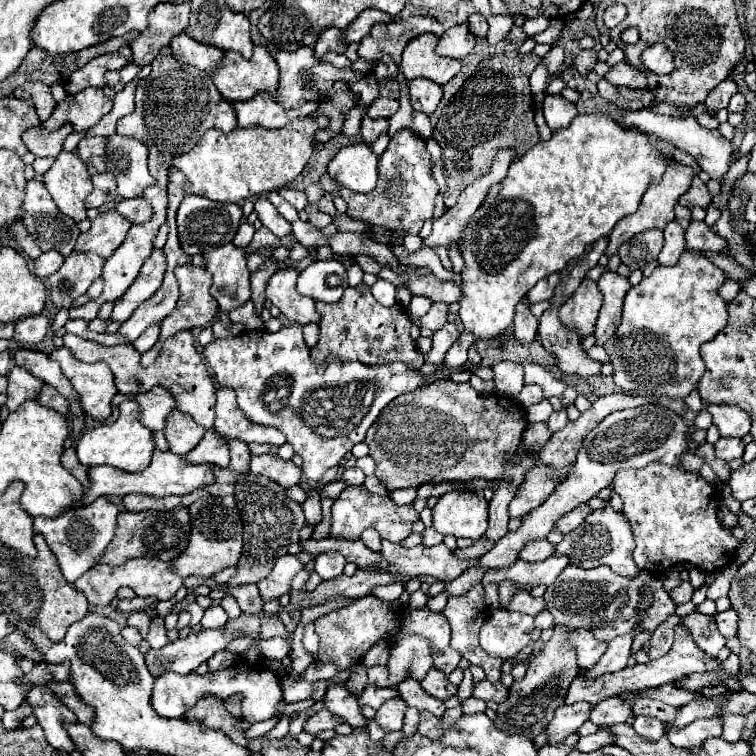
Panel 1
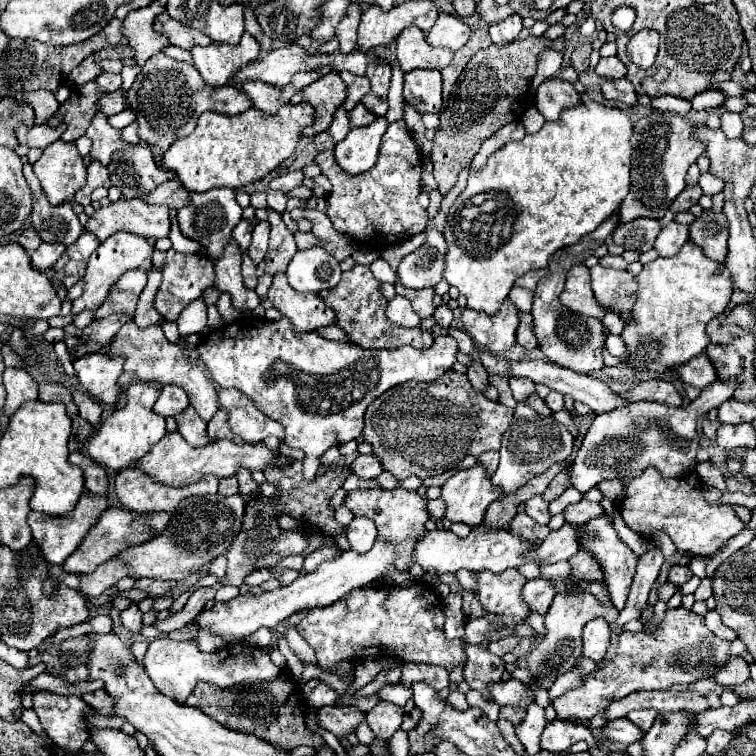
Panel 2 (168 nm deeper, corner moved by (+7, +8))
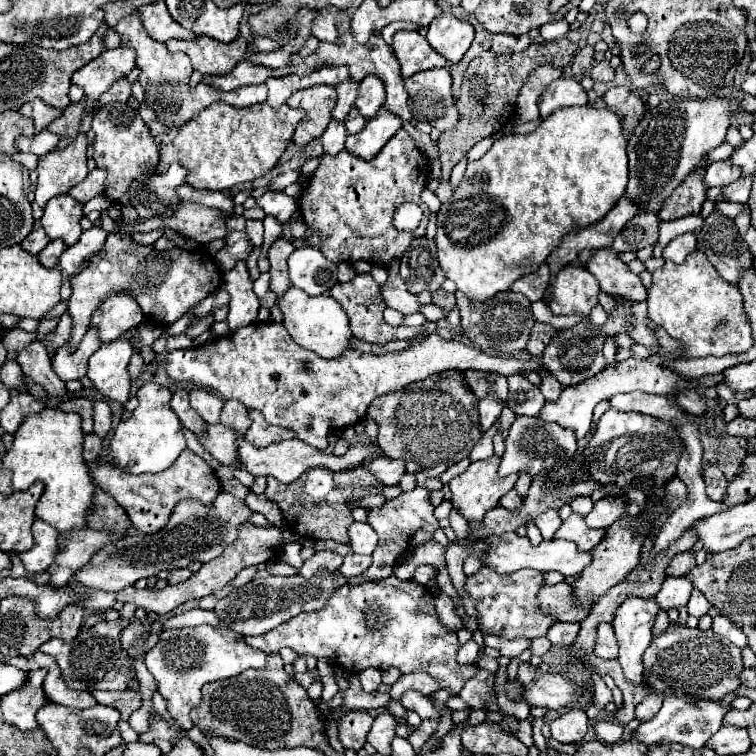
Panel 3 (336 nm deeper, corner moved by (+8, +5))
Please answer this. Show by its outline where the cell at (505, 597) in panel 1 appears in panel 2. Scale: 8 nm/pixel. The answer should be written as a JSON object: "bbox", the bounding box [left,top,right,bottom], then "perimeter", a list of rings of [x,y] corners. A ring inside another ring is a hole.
{"bbox":[477,570,529,624],"perimeter":[[[505,570],[501,574],[481,572],[477,574],[477,594],[485,612],[503,616],[503,624],[521,624],[529,608],[521,598],[521,588],[527,580],[517,570]]]}

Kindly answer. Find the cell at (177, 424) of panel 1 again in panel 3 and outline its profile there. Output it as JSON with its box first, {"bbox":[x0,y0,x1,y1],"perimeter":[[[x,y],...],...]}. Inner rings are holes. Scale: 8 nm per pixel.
{"bbox":[200,423,238,465],"perimeter":[[[218,423],[218,425],[208,425],[206,439],[200,439],[200,443],[222,465],[236,465],[238,463],[236,439],[238,439],[238,435],[232,427]]]}

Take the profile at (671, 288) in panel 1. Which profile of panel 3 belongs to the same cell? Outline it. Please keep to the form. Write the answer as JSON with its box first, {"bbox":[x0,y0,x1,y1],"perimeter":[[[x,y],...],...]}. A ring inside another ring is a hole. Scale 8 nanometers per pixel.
{"bbox":[648,251,754,359],"perimeter":[[[692,251],[680,265],[666,261],[652,277],[654,281],[648,289],[648,317],[662,325],[672,339],[684,343],[686,359],[744,353],[754,345],[740,289],[726,283],[702,251]]]}

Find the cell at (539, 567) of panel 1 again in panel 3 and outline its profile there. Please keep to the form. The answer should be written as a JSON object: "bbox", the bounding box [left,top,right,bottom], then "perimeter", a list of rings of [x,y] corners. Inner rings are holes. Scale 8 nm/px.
{"bbox":[556,513,606,551],"perimeter":[[[572,513],[562,527],[556,533],[556,539],[566,539],[566,541],[574,541],[578,545],[580,551],[592,551],[606,535],[606,527],[602,529],[592,529],[586,525],[584,517],[578,513]]]}

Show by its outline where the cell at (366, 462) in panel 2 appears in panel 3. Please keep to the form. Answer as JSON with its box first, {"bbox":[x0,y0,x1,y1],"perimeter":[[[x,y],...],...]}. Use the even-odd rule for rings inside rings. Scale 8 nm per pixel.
{"bbox":[366,455,406,485],"perimeter":[[[382,455],[374,459],[374,463],[366,463],[366,469],[370,469],[370,473],[374,473],[384,485],[398,485],[402,475],[406,473],[406,463]]]}

